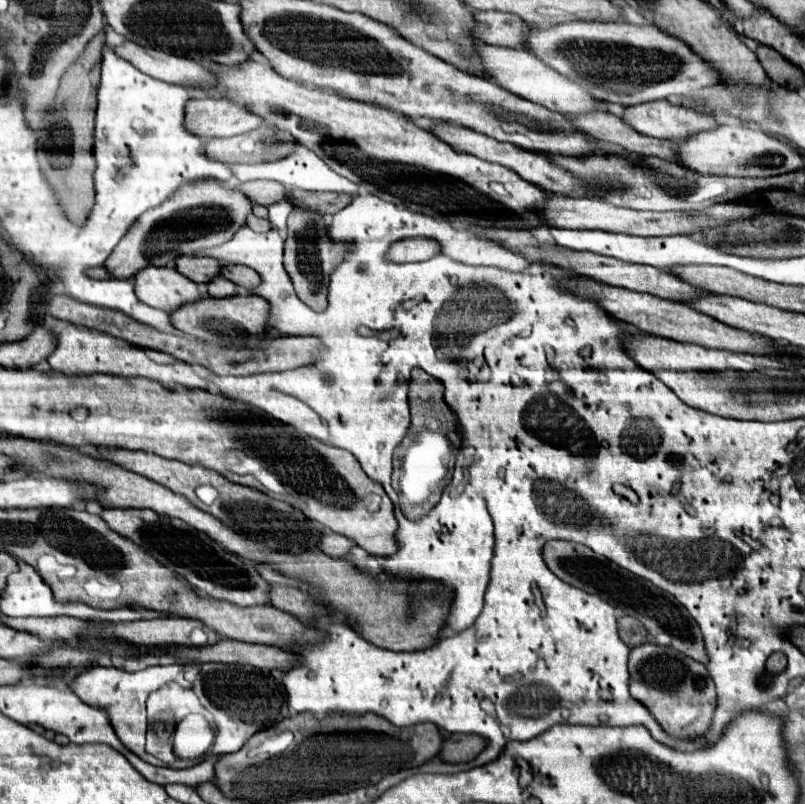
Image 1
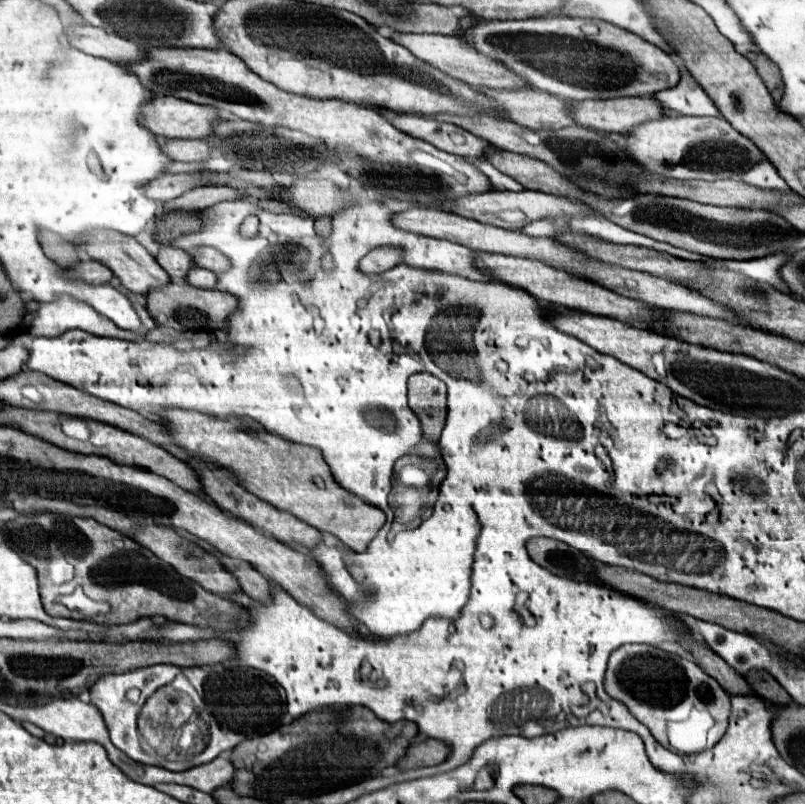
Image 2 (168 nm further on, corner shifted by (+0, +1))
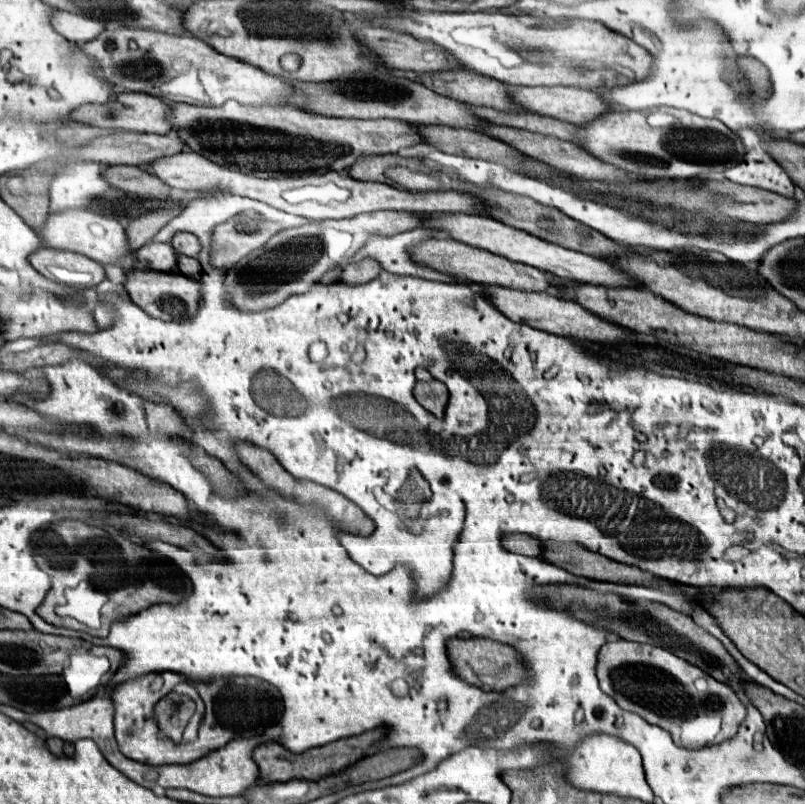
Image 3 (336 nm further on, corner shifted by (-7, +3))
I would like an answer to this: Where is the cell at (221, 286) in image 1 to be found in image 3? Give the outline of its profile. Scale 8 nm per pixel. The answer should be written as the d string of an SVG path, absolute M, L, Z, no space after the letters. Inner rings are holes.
M179 255L179 257L177 257L177 269L179 269L183 275L191 277L191 279L199 279L199 277L201 277L201 265L199 265L197 259Z

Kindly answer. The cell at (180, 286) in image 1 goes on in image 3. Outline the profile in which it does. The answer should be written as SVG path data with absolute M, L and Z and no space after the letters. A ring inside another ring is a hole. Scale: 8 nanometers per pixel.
M73 209L73 211L63 211L63 213L51 213L43 231L39 233L39 237L47 247L75 251L75 253L81 253L101 265L117 265L125 271L139 269L137 257L129 245L125 227L111 217L93 213L93 211Z

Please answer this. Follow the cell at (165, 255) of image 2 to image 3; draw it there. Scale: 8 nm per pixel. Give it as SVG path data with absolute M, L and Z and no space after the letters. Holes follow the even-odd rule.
M149 243L137 251L137 261L141 267L157 269L157 271L175 271L177 269L177 253L169 243Z

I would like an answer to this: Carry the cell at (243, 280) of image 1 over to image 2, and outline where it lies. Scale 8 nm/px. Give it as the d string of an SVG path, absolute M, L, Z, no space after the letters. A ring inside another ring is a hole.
M196 247L190 253L190 257L194 259L194 265L204 267L204 269L210 269L214 273L226 271L226 267L228 267L228 259L220 251L216 251L212 247Z

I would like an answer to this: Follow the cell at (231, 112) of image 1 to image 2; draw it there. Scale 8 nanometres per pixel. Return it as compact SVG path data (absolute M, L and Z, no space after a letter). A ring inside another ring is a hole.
M166 95L152 99L152 105L142 113L140 123L158 137L200 139L208 137L208 131L212 131L212 123L216 123L216 119L216 107Z

